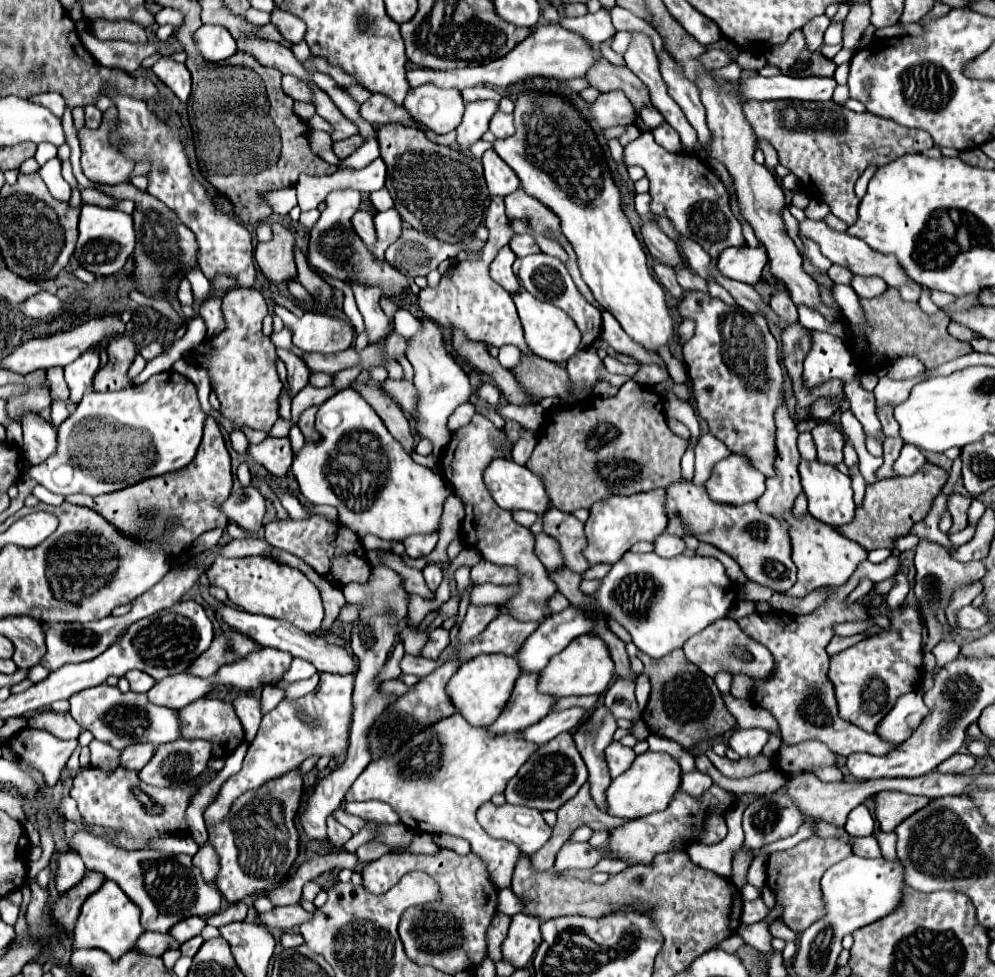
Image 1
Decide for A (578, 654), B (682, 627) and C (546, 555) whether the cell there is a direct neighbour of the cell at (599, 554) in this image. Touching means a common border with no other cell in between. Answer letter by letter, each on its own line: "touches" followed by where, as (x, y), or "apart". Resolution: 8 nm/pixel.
A: apart
B: touches (621, 557)
C: apart

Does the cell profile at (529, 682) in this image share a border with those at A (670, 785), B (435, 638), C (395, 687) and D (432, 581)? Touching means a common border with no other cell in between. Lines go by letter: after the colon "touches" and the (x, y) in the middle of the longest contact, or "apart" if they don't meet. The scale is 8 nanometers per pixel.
A: apart
B: apart
C: apart
D: apart

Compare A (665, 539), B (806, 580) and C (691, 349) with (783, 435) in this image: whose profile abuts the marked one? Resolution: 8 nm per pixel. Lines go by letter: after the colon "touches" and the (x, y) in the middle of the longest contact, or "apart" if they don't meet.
A: apart
B: touches (784, 512)
C: touches (774, 439)

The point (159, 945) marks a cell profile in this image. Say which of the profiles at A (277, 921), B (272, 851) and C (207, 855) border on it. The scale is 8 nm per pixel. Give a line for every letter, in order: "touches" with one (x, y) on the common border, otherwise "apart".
A: apart
B: apart
C: apart

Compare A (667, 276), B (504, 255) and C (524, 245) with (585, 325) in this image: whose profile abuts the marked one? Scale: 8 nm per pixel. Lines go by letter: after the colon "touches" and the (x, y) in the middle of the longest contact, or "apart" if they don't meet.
A: apart
B: touches (515, 274)
C: touches (528, 254)

